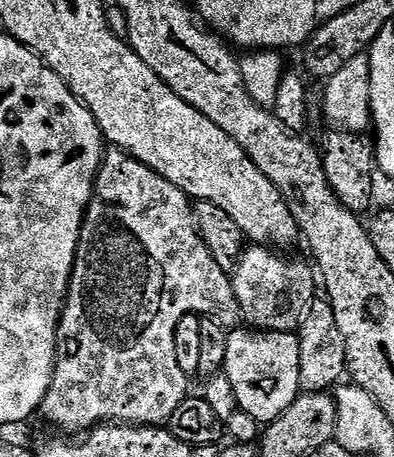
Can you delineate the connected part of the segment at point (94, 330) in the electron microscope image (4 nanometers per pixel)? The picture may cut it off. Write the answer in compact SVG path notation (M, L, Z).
M109 150L104 153L101 161L101 169L97 172L97 180L93 183L93 197L89 203L89 208L85 211L85 221L81 227L77 257L73 263L73 273L69 279L69 292L65 296L65 307L61 309L61 324L57 327L57 361L53 367L53 381L39 409L40 415L45 415L55 427L62 428L65 432L77 432L73 434L85 434L98 426L104 425L106 422L120 422L125 426L165 426L168 425L171 414L175 414L175 410L179 410L181 403L187 399L188 392L185 391L188 390L191 380L190 377L185 375L185 371L182 370L179 366L179 362L175 358L175 330L179 326L179 322L183 317L190 314L217 314L213 312L231 312L231 314L233 314L237 312L237 299L233 293L233 282L230 273L222 268L221 265L217 263L216 258L210 254L209 247L205 244L205 239L201 237L198 221L196 219L193 221L193 208L189 204L192 204L190 197L186 196L183 190L179 190L171 182L167 182L165 176L160 176L155 170L151 170L146 164L130 156L128 152Z

